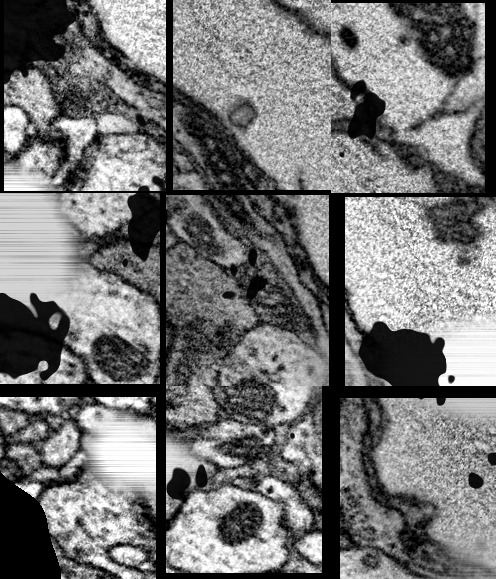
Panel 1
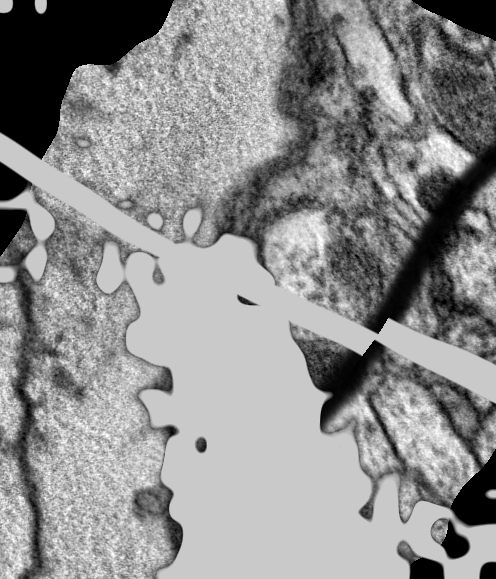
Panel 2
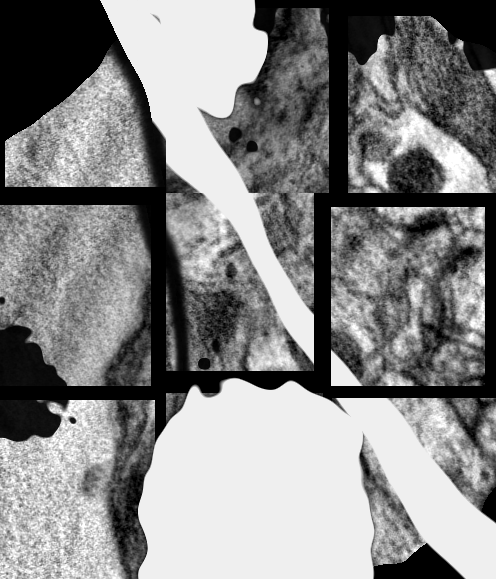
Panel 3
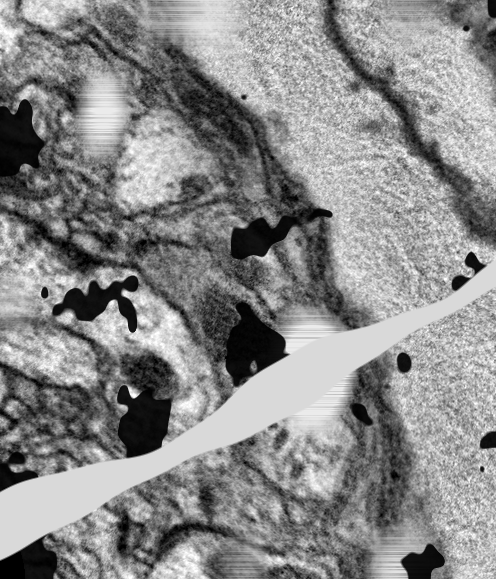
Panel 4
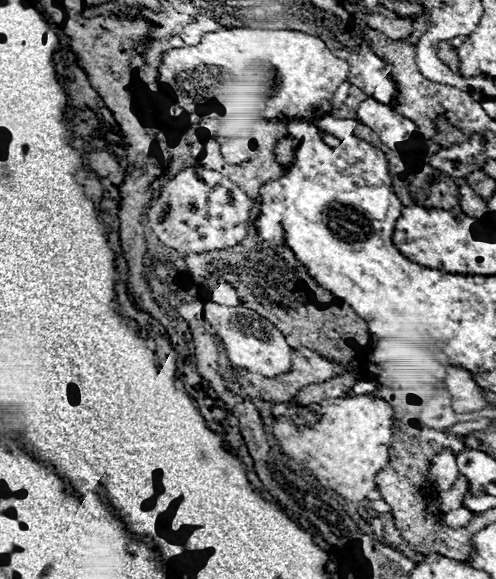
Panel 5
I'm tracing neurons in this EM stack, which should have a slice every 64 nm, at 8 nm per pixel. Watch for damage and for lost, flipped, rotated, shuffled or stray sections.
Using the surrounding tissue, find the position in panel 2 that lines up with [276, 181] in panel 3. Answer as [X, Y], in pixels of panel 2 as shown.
[325, 189]

